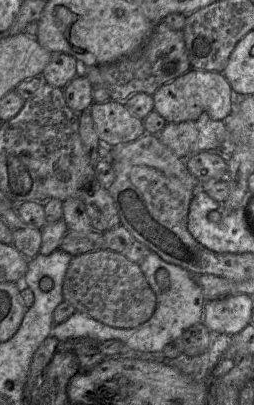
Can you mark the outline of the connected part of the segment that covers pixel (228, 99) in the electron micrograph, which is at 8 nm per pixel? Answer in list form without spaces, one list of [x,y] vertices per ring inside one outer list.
[[[190,69],[173,81],[162,85],[153,95],[154,111],[167,123],[194,121],[201,116],[226,121],[235,110],[236,96],[222,72]]]

